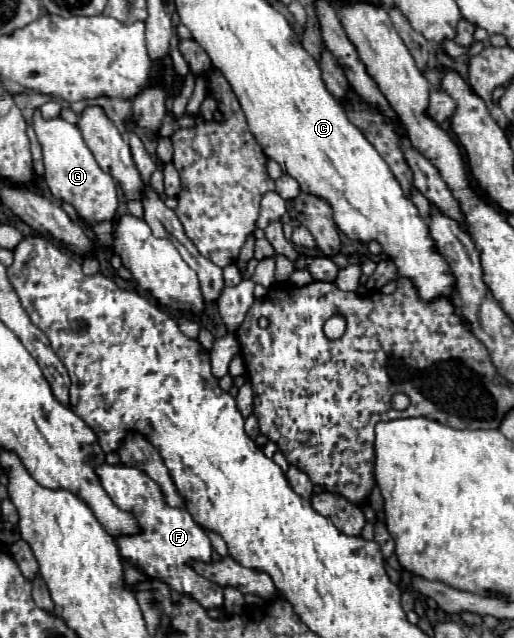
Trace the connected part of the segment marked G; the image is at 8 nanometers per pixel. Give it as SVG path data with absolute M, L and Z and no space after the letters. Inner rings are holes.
M39 110L35 112L33 128L43 148L43 162L45 162L43 180L47 182L51 194L61 202L71 204L77 210L77 214L89 224L113 220L117 210L117 184L109 174L105 174L99 168L91 150L83 142L79 128L75 124L63 122L61 118L53 118L47 122L43 120Z

